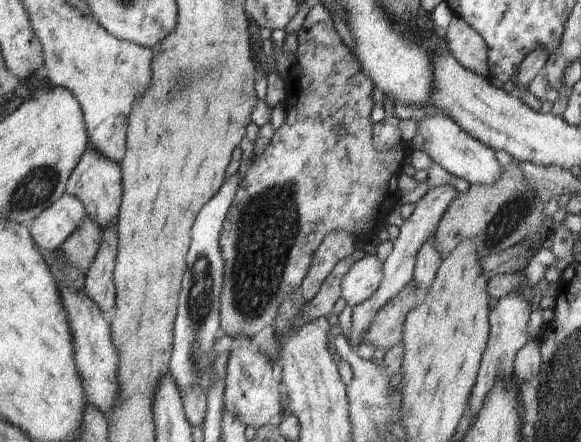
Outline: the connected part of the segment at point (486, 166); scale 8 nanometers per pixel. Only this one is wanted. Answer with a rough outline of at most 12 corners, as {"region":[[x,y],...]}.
{"region":[[452,119],[416,122],[409,152],[424,152],[468,185],[492,184],[495,151]]}

